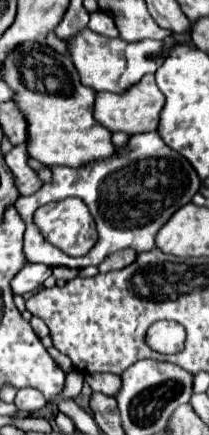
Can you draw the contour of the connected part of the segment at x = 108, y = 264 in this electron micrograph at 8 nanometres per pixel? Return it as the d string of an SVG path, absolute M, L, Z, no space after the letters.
M125 249L125 251L119 251L119 253L113 253L111 257L107 257L101 265L99 265L99 271L101 273L107 273L107 271L115 271L115 269L123 269L127 265L131 265L135 261L137 253L133 249Z

